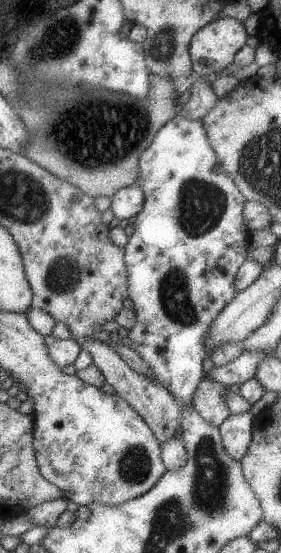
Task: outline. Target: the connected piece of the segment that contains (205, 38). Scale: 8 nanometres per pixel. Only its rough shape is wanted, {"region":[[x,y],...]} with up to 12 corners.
{"region":[[221,17],[189,43],[192,74],[220,73],[246,45],[244,26]]}

